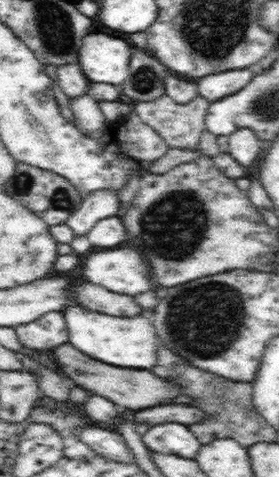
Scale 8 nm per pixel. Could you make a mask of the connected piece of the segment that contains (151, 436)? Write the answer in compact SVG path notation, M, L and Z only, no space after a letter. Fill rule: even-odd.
M176 422L152 426L142 436L142 443L148 450L184 459L196 459L202 446L188 426Z

